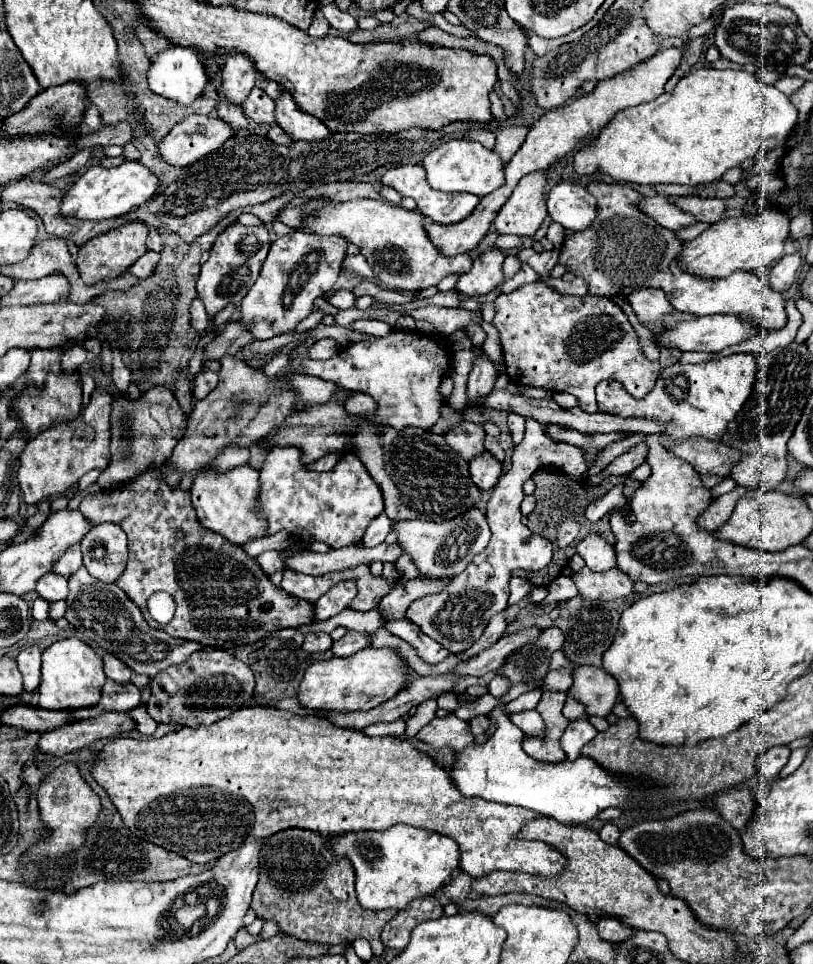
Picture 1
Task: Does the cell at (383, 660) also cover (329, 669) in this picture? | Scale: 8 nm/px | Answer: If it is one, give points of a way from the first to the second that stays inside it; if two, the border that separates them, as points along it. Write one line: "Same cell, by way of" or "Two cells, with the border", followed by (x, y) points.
Same cell, by way of (358, 677)

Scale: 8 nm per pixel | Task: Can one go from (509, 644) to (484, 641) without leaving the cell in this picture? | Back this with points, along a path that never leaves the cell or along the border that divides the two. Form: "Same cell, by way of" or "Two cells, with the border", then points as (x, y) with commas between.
Two cells, with the border (455, 664), (468, 662), (468, 659), (475, 658), (476, 655), (479, 655), (483, 650), (487, 650), (488, 647), (496, 644), (503, 637)

